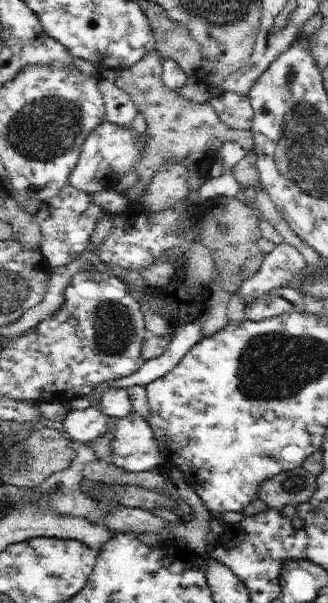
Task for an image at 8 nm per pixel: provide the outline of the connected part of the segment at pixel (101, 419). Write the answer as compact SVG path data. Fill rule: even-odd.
M87 407L83 410L69 410L62 422L63 430L77 444L88 444L103 436L106 432L107 418L97 407Z

